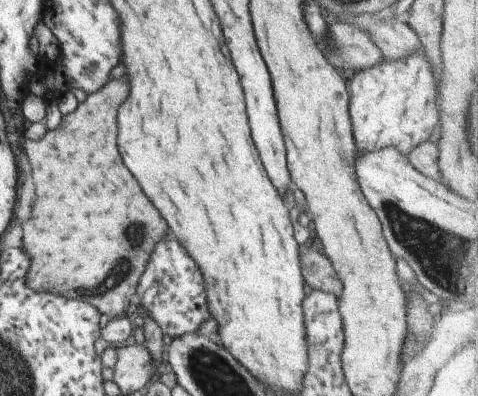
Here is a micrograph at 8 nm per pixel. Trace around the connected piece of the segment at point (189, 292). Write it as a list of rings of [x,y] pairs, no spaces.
[[[167,238],[152,247],[147,266],[140,275],[139,286],[136,286],[134,303],[159,325],[164,334],[172,337],[195,333],[198,326],[210,318],[201,274],[175,238]]]

